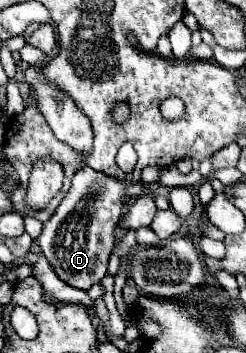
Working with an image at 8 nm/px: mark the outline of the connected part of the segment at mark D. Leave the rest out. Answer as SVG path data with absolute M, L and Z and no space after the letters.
M88 166L74 174L70 192L56 208L54 216L44 224L44 230L38 238L38 244L50 266L64 282L78 282L80 290L88 290L106 276L108 258L114 248L114 230L124 212L124 204L126 184L122 180L104 172L96 172Z

